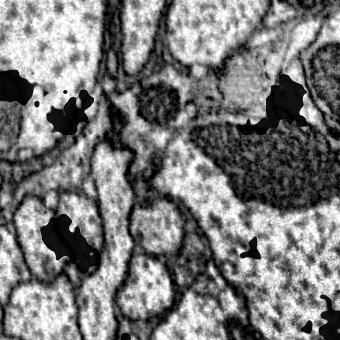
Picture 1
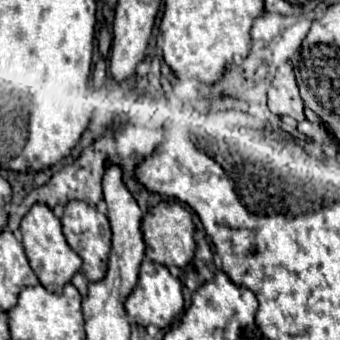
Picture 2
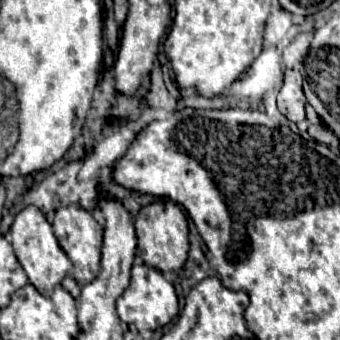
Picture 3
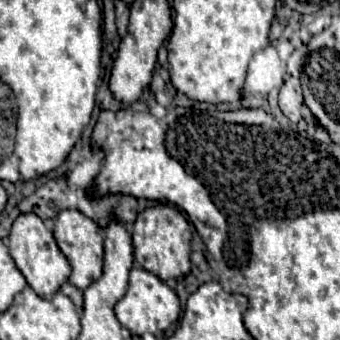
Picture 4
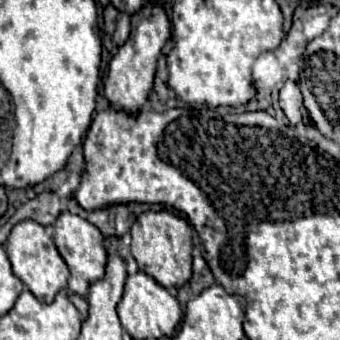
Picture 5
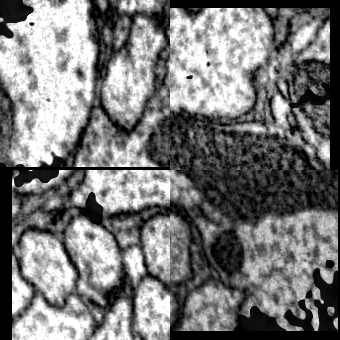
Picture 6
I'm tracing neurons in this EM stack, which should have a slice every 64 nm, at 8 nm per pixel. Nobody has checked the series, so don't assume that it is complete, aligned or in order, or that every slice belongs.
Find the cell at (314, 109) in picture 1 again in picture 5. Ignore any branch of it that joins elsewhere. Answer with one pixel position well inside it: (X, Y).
(291, 100)

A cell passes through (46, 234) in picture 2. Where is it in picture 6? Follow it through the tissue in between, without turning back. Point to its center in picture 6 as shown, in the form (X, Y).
(43, 259)

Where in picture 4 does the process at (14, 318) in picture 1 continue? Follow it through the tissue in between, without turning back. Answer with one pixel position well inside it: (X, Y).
(43, 330)

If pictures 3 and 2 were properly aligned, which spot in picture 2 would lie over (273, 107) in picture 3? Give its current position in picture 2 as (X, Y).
(265, 105)

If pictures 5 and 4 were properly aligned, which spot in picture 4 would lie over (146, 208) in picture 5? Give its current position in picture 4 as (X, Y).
(146, 208)

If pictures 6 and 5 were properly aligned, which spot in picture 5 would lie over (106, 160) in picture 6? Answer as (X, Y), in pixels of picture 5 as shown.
(107, 164)

